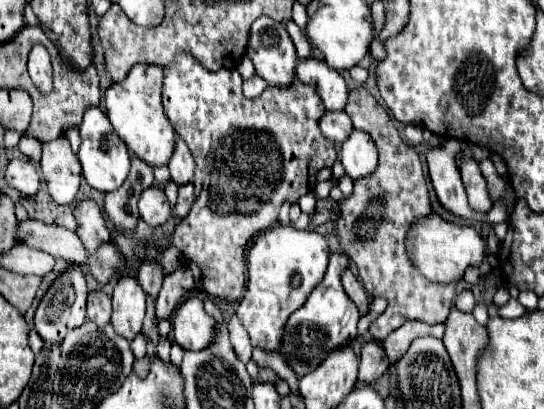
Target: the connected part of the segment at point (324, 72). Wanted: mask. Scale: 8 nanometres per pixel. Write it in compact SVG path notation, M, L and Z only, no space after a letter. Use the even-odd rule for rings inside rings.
M311 57L297 63L295 75L299 81L309 83L319 93L327 111L345 109L347 85L345 85L345 79L339 75L339 71L333 71L323 61L317 61Z

